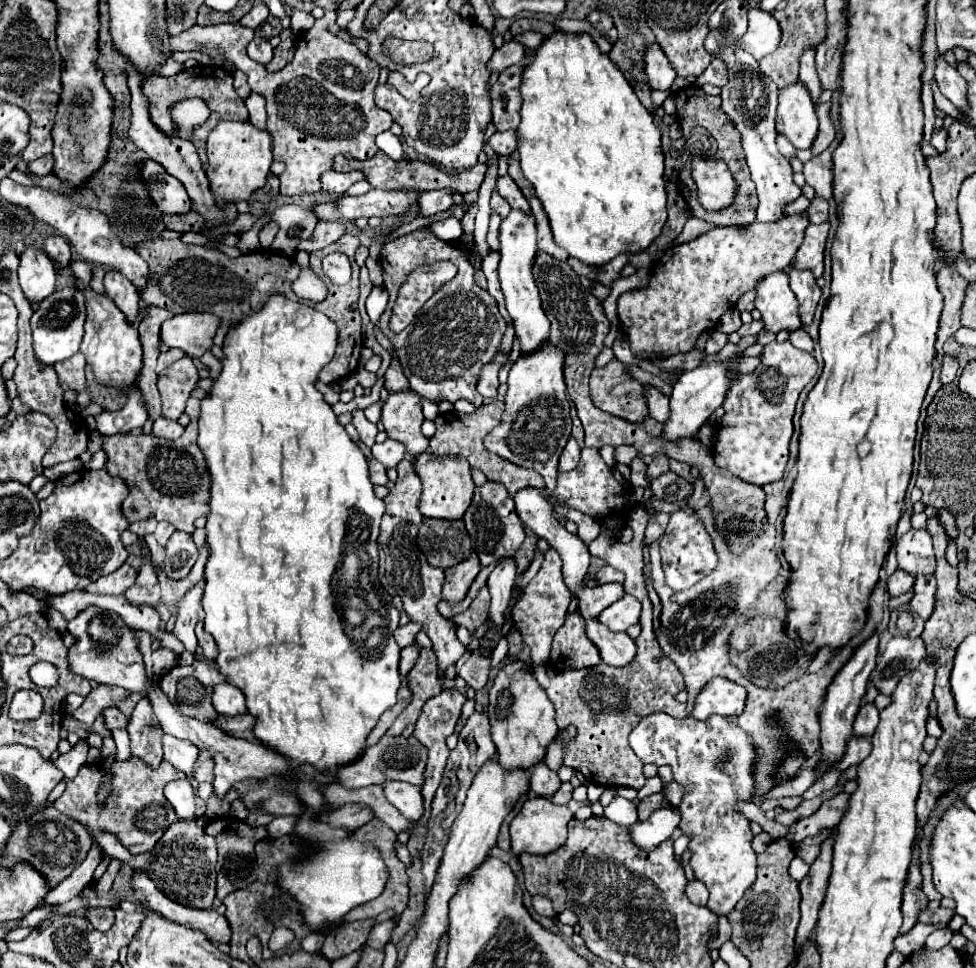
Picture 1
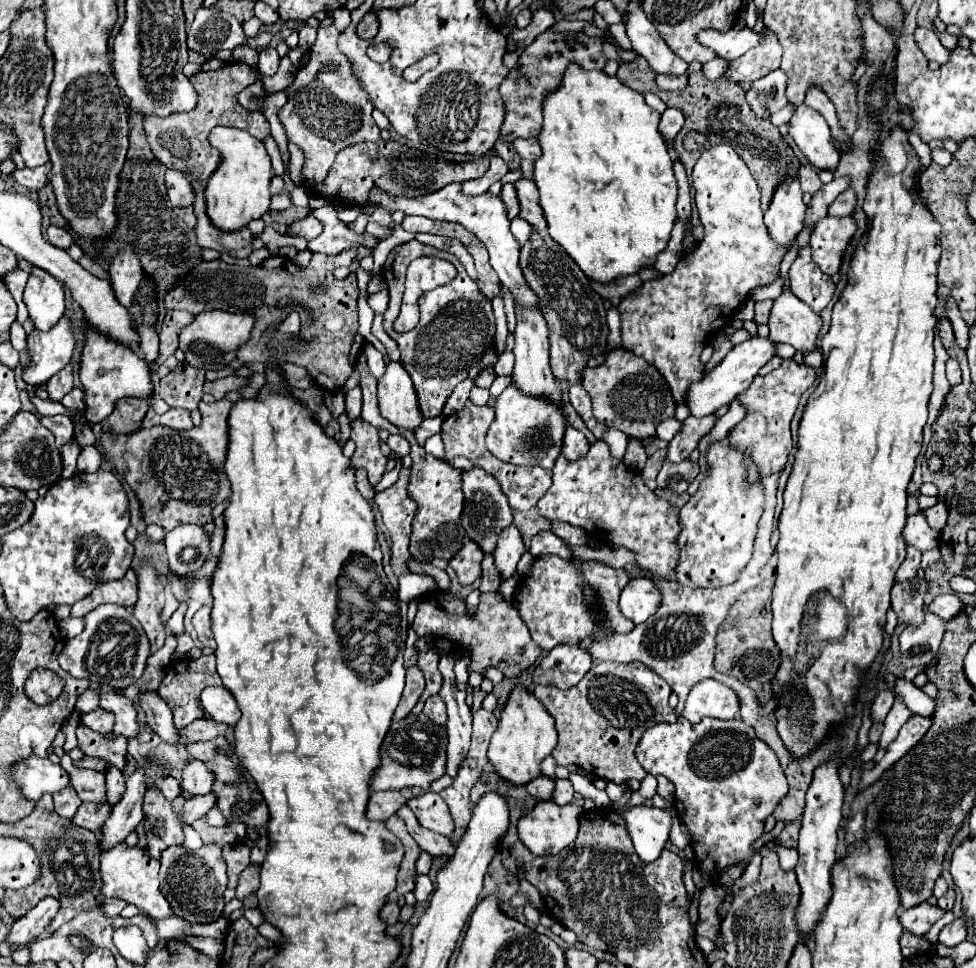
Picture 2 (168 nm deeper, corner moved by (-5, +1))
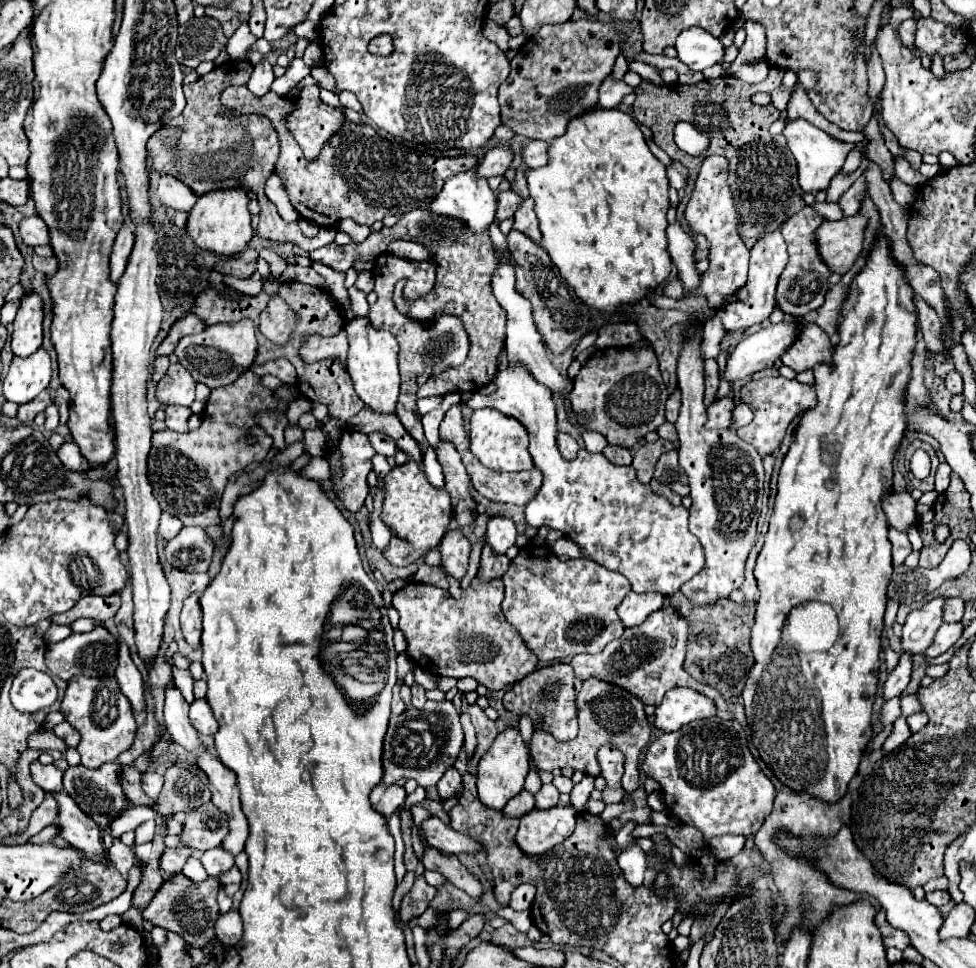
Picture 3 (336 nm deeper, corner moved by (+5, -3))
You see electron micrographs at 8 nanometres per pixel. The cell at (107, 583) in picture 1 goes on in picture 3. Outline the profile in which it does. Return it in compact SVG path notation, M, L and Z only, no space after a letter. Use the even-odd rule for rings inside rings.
M120 594L114 596L82 596L74 608L62 614L54 614L54 624L72 624L76 618L92 618L98 622L106 622L114 618L120 608Z

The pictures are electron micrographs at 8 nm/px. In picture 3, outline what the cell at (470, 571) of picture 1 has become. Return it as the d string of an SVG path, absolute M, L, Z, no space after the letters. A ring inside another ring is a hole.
M450 530L440 542L440 554L442 554L442 568L448 576L460 580L466 574L468 568L468 554L470 554L470 540L462 534L462 530Z

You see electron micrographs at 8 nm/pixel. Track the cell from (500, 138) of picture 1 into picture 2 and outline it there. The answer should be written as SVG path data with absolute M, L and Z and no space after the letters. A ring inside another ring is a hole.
M528 138L528 140L516 140L514 142L514 148L516 152L520 154L520 158L526 158L526 160L532 160L536 162L538 156L542 156L542 148L540 148L540 142L536 138Z

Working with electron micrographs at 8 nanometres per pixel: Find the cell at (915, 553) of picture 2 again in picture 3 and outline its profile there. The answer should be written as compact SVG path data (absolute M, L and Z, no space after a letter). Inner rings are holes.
M890 528L890 542L892 542L892 558L894 564L904 564L906 556L912 552L912 546L908 542L908 536L902 532L896 532L894 528Z

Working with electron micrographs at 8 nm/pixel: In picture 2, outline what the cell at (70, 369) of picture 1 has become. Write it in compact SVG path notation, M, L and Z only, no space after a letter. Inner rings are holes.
M68 364L64 370L60 370L60 374L52 376L52 380L48 380L46 390L50 400L62 400L70 390L72 390L74 382L72 382L72 366Z

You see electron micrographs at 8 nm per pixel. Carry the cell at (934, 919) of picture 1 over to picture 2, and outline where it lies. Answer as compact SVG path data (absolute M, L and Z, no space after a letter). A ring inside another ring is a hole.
M922 902L910 910L900 910L898 920L904 926L904 930L908 930L914 936L924 936L930 926L940 920L944 916L944 910L938 906L930 906L928 902Z

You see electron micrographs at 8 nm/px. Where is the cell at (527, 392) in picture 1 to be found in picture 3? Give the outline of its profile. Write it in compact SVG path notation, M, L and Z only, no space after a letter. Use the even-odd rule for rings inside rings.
M490 408L474 410L474 414L470 418L470 450L484 466L488 466L492 470L518 472L518 470L534 468L532 456L528 452L528 432L526 432L524 424L494 408L492 410Z

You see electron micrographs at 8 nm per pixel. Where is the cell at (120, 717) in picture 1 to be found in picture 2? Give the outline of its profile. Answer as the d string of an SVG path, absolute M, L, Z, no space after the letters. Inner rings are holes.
M98 708L94 712L82 714L80 724L90 728L90 730L94 730L94 732L108 734L108 732L112 732L112 714L110 712L100 712L100 708Z

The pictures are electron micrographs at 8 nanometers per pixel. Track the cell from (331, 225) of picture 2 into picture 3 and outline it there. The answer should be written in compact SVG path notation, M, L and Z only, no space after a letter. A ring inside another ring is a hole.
M416 208L410 210L408 214L402 214L398 218L398 222L390 228L382 228L378 232L370 232L370 236L360 242L360 244L350 244L350 246L338 246L338 244L328 244L320 250L310 252L312 260L318 260L330 268L342 270L346 272L354 260L366 260L372 262L376 250L386 250L388 242L392 240L414 240L424 244L430 254L436 258L436 266L438 266L438 278L434 284L434 290L428 292L426 298L414 300L414 302L406 302L403 297L403 288L406 280L400 280L395 285L393 292L393 301L401 314L412 316L416 320L428 322L432 320L436 314L440 312L448 312L448 314L456 314L462 318L462 322L466 324L466 332L470 334L470 352L468 358L464 360L464 364L460 364L458 368L450 368L438 376L430 376L430 380L426 384L422 384L418 388L418 398L424 396L432 396L432 394L448 394L448 392L476 392L482 386L486 386L488 382L492 382L496 370L498 370L498 354L504 348L504 324L506 324L506 312L504 308L494 300L492 288L490 288L490 276L494 272L496 260L492 254L492 244L490 238L486 234L482 236L474 236L462 222L452 220L452 218L444 218L444 216L436 216L430 214L424 208Z

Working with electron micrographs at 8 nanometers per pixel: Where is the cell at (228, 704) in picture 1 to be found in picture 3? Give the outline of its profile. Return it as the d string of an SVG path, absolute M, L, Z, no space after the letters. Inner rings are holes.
M196 698L190 704L190 720L200 734L212 736L218 730L218 720L214 720L214 714L210 712L210 704L206 704L204 698Z

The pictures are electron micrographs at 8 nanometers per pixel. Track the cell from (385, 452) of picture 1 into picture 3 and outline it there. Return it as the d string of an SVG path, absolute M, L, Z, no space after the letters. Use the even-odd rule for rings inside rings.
M374 432L374 434L370 434L370 442L372 442L372 446L374 446L374 450L376 450L378 454L384 454L384 456L394 456L394 454L396 454L396 444L394 444L394 440L392 440L390 436L386 436L386 434Z

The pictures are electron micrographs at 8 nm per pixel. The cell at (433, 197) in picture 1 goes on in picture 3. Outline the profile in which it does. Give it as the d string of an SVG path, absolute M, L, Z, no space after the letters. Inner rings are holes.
M501 144L488 150L482 162L478 164L476 176L482 178L492 178L492 176L502 176L510 167L513 160L513 152L506 144Z

